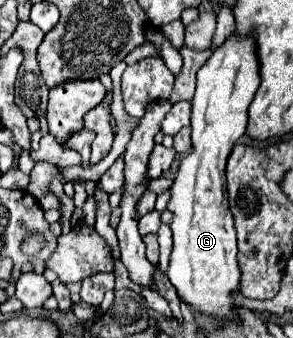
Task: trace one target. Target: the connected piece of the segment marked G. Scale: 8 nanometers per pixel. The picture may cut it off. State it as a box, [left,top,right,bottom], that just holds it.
[167,33,261,319]

